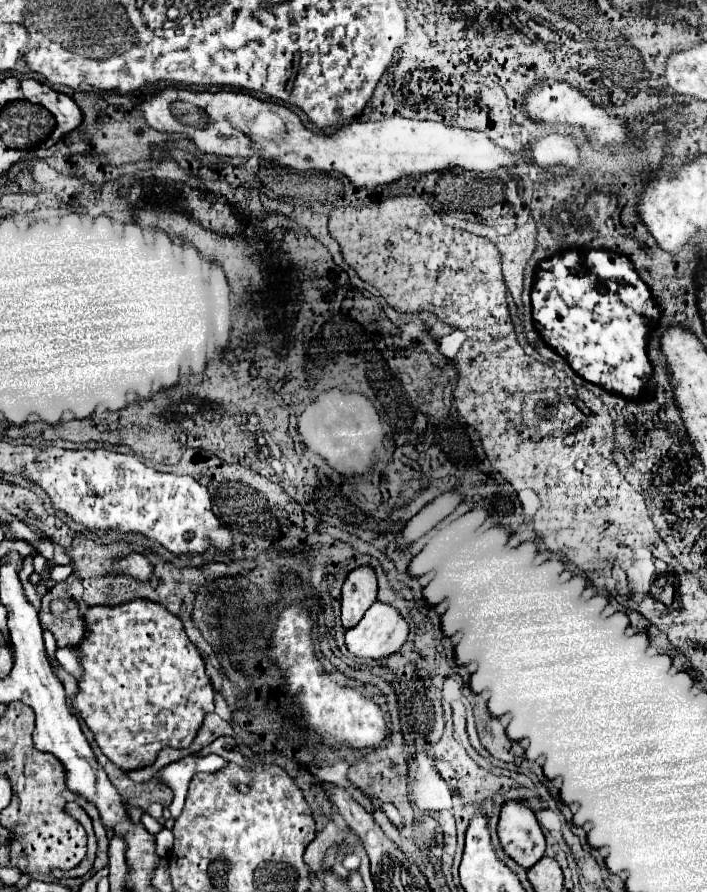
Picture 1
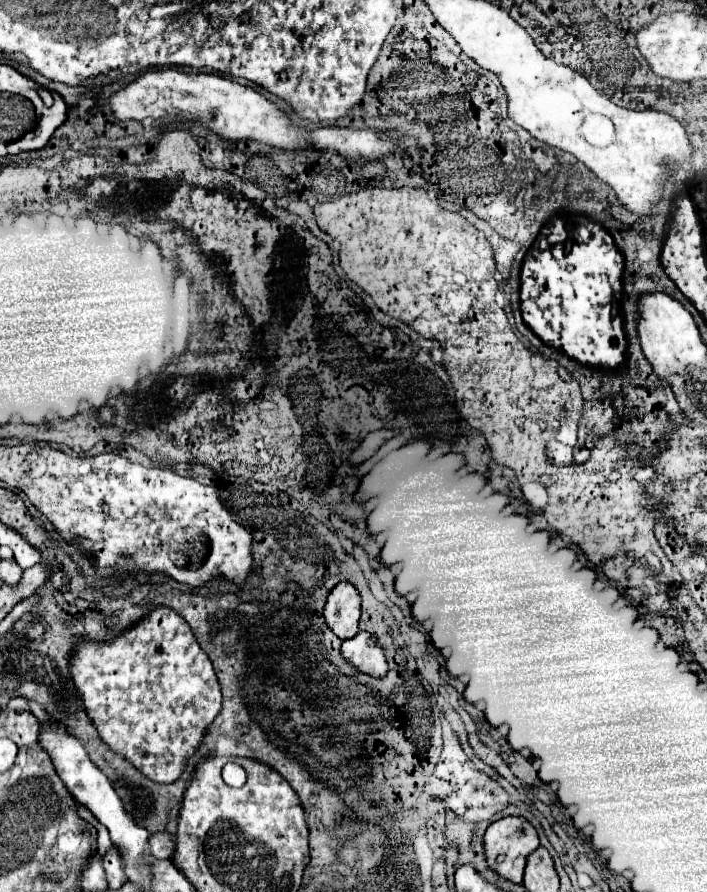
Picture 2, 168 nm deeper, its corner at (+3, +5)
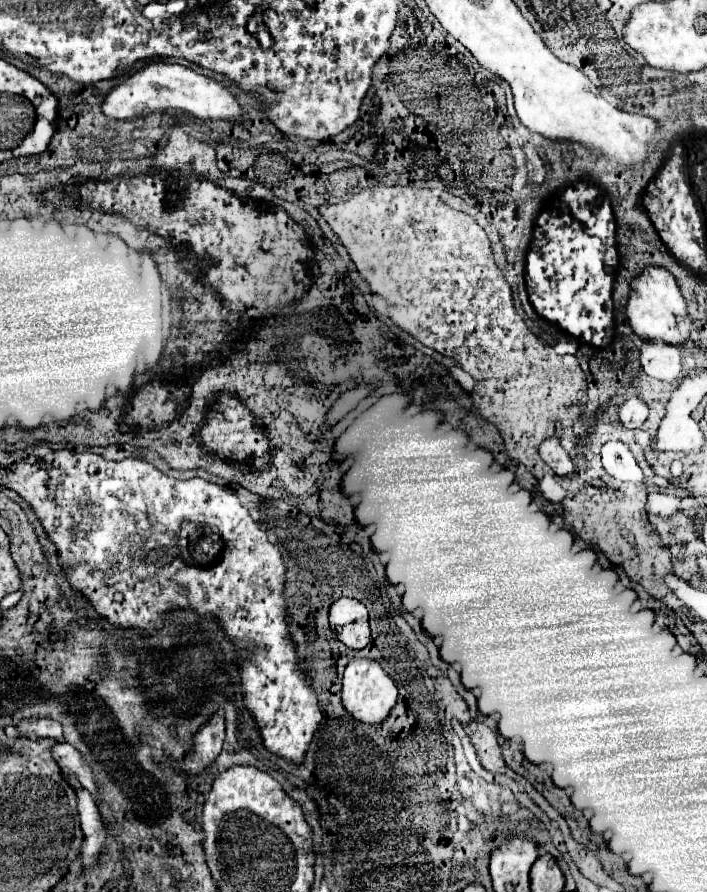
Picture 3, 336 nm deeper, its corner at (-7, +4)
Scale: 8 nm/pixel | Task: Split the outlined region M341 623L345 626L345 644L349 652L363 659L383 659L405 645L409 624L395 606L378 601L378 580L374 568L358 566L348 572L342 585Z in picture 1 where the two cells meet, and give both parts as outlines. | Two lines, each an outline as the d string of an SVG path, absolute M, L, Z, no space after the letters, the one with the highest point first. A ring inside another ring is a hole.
M358 566L348 572L342 585L341 623L346 629L361 621L365 612L378 601L378 580L374 568Z
M375 601L362 616L361 621L345 631L345 644L349 652L363 659L383 659L393 655L405 645L409 635L409 624L395 606Z

